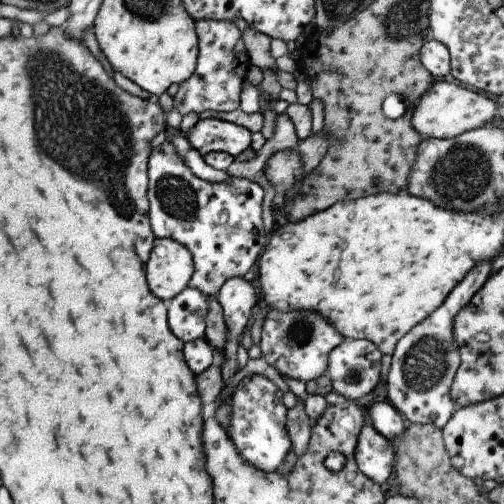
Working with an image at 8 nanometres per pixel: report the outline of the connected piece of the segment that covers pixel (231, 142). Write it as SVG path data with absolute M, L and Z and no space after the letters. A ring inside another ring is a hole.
M199 119L184 136L202 156L224 151L234 158L250 148L250 130L222 119Z

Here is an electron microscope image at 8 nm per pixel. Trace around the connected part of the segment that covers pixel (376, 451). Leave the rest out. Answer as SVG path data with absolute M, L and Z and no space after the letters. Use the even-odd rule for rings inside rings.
M367 417L358 435L354 456L358 468L369 479L381 485L388 480L393 470L394 443L380 434Z

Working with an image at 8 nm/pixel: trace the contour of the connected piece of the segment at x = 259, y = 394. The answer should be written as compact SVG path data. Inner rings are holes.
M249 375L238 384L231 396L231 425L229 436L239 456L265 473L274 473L292 448L287 431L287 409L282 402L283 392L273 381L261 375Z

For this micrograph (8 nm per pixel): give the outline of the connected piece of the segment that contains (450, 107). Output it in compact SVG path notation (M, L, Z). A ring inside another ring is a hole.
M435 80L428 91L421 96L414 107L411 123L416 132L428 139L453 139L463 132L491 125L491 120L497 114L498 105L491 100L464 88L464 85L451 84L446 80Z

